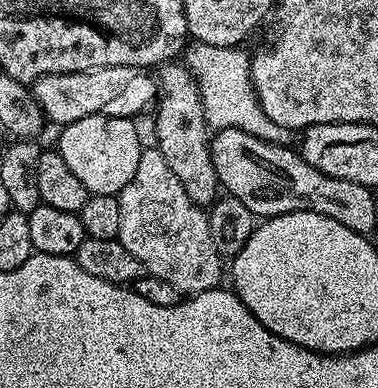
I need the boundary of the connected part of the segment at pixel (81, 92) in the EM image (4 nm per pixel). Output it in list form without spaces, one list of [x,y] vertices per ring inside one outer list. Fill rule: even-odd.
[[[108,66],[91,68],[83,72],[48,74],[32,83],[31,93],[39,104],[41,113],[57,128],[69,126],[83,117],[113,115],[136,119],[145,109],[152,107],[159,98],[159,82],[148,69],[140,66]]]

